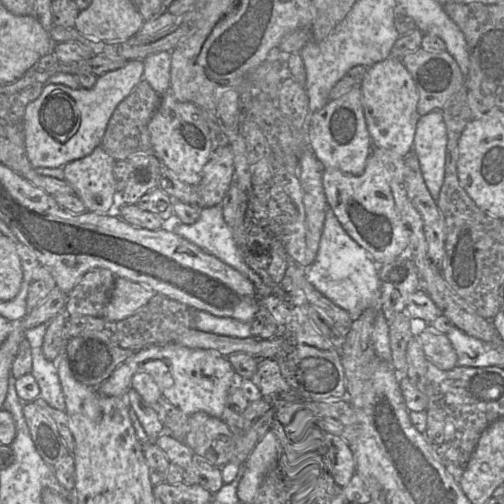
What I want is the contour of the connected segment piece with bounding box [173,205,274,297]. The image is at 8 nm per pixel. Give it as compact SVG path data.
M220 205L202 208L200 216L196 222L193 224L183 224L179 222L173 228L173 233L193 243L203 251L209 253L224 264L238 271L250 282L252 282L259 297L267 297L274 294L272 288L263 283L259 274L248 267L248 265L242 260L240 249L236 245L233 238L232 228L225 222Z

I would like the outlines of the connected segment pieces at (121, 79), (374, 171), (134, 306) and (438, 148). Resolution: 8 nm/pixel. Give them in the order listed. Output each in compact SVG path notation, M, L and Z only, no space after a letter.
M130 60L122 68L98 76L96 84L90 89L71 89L62 84L46 83L39 97L26 106L24 113L25 151L31 166L34 169L63 168L67 163L89 155L100 146L111 115L118 104L143 80L143 72L142 60Z
M370 154L360 175L350 175L333 168L324 168L322 185L328 207L334 212L346 233L366 250L377 264L386 264L407 252L408 231L396 208L382 163Z
M116 277L102 318L111 322L123 320L145 306L155 294L142 284Z
M443 110L420 116L413 141L425 184L437 201L445 176L447 132Z

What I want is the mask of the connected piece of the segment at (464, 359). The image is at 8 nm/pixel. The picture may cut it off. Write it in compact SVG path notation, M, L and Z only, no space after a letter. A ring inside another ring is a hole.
M453 327L446 336L457 353L457 366L501 367L501 353L494 344L469 336L457 327Z

